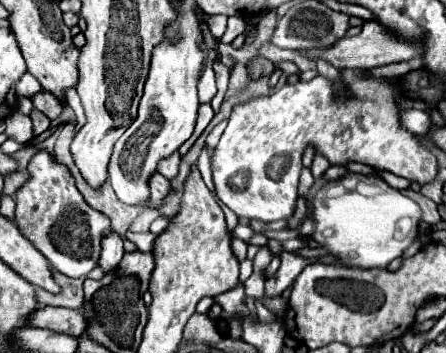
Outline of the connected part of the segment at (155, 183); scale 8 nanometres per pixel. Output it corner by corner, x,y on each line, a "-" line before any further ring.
157,173
157,175
151,175
149,189
151,189
151,205
157,207
157,205
161,205
163,197
169,193
171,185
169,185
169,179
165,179
161,173

